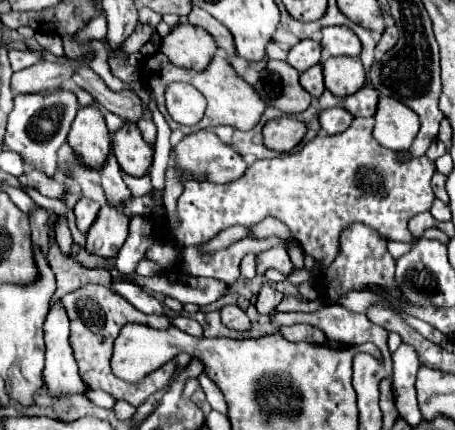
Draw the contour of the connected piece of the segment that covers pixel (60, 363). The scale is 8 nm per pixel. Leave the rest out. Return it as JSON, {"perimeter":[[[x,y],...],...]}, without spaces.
{"perimeter":[[[54,302],[44,324],[46,338],[46,368],[44,382],[52,394],[82,394],[84,382],[78,376],[78,366],[68,344],[68,316],[62,302]]]}

